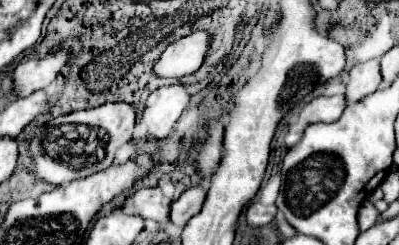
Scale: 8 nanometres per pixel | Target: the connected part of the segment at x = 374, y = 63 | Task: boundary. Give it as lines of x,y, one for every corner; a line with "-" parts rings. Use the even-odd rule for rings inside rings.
368,60
362,64
356,64
348,72
348,82
346,82
346,100
348,102
358,102
372,94
380,86
380,62
378,60

